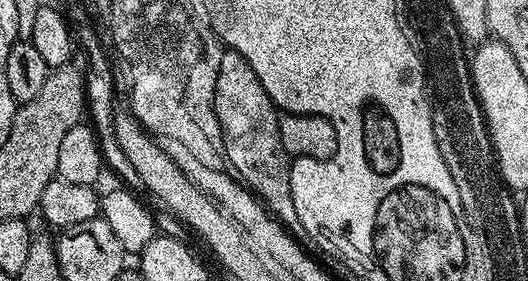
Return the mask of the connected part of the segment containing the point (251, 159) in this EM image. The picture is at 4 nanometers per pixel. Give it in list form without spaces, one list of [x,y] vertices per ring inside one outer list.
[[[228,49],[222,50],[220,58],[214,109],[222,129],[221,144],[236,178],[261,200],[273,218],[301,244],[308,255],[316,256],[319,251],[317,242],[309,236],[307,229],[303,229],[299,213],[295,213],[295,201],[291,201],[291,156],[283,149],[283,141],[279,137],[278,108],[273,106],[259,77],[255,77],[255,69],[251,69],[247,57]]]

